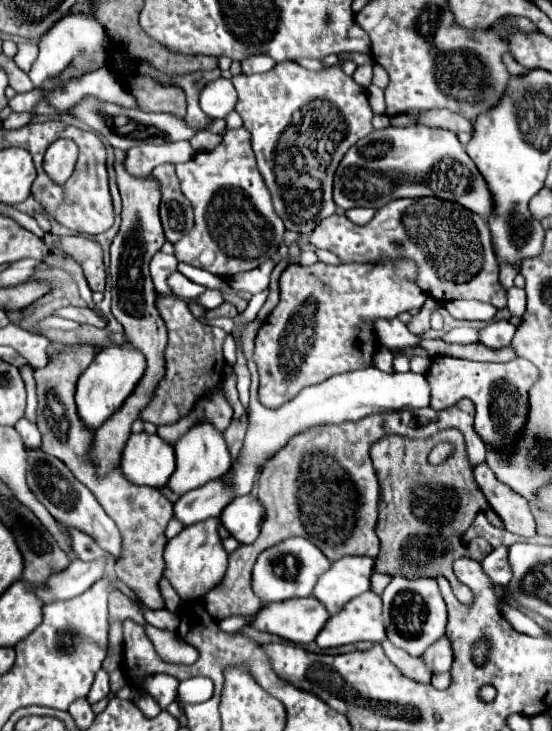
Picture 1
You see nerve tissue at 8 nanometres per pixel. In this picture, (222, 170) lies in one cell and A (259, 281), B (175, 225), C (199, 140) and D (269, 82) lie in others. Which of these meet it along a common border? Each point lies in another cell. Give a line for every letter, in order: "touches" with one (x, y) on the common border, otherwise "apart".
A: touches (260, 263)
B: touches (191, 207)
C: touches (210, 149)
D: touches (263, 178)

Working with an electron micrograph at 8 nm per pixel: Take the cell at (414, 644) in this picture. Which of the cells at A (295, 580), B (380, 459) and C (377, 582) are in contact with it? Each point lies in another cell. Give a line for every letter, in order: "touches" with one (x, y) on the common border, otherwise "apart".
A: apart
B: touches (413, 579)
C: touches (385, 587)

